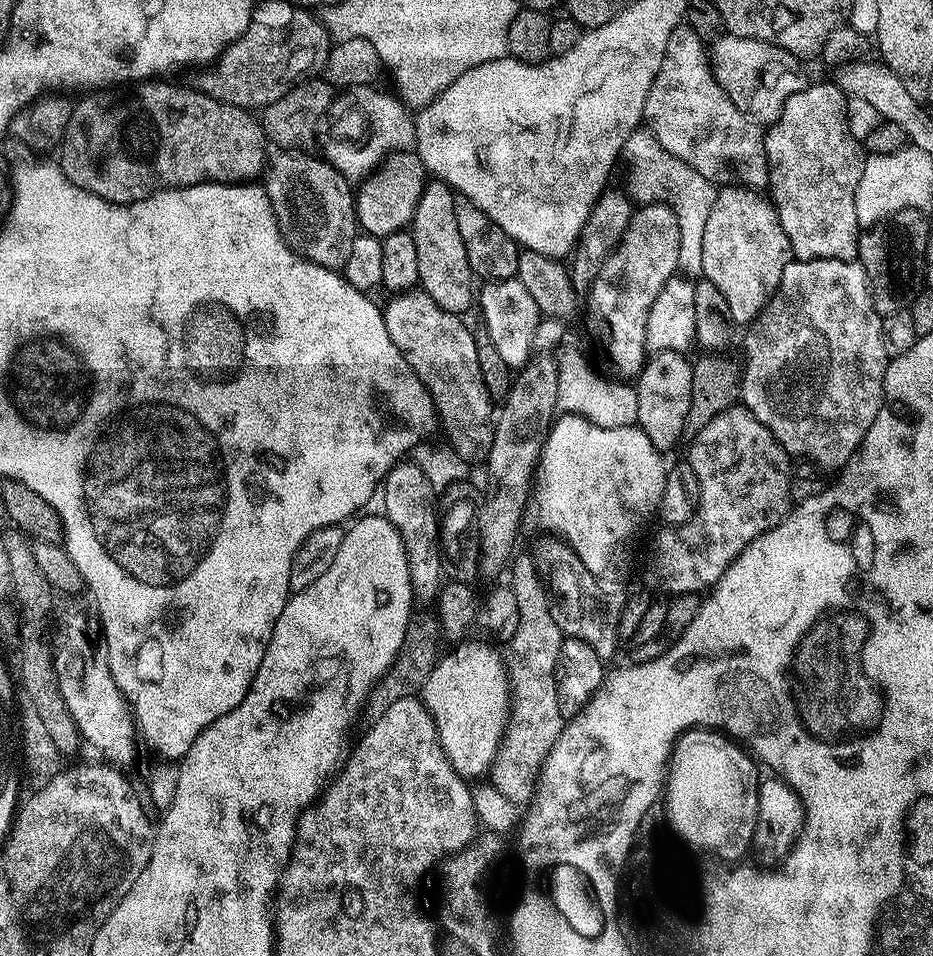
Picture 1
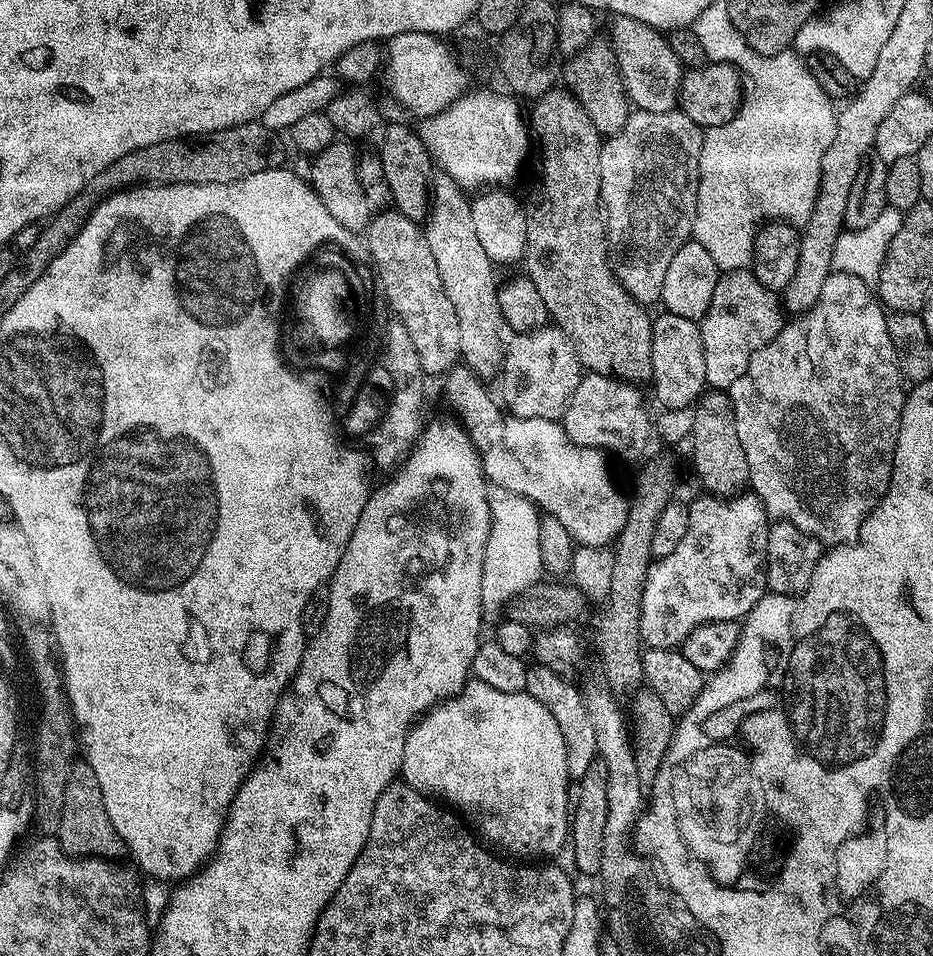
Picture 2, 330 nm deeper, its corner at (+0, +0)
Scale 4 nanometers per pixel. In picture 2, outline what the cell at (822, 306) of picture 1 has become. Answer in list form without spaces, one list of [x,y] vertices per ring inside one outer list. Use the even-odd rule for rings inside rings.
[[[832,270],[812,308],[806,314],[789,319],[783,330],[770,342],[766,342],[766,346],[762,346],[762,350],[758,350],[754,358],[750,358],[750,366],[746,366],[746,374],[742,374],[742,378],[738,378],[738,382],[734,382],[734,386],[727,389],[734,406],[734,422],[738,422],[738,439],[742,442],[742,450],[746,450],[748,484],[751,491],[763,502],[764,509],[773,521],[794,522],[798,530],[806,530],[806,534],[818,538],[825,546],[851,544],[860,539],[864,520],[875,508],[876,503],[884,497],[892,481],[894,450],[898,442],[898,430],[906,395],[906,388],[903,386],[905,387],[896,361],[894,342],[890,342],[888,316],[884,305],[874,295],[869,281],[849,272]]]

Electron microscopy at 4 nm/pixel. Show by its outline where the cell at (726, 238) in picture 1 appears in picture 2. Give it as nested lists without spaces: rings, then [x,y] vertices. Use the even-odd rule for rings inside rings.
[[[751,270],[724,272],[718,286],[714,286],[714,298],[710,298],[710,310],[699,321],[702,334],[702,354],[706,354],[707,387],[727,390],[746,374],[750,358],[774,339],[784,328],[785,313],[777,293],[762,286]]]

